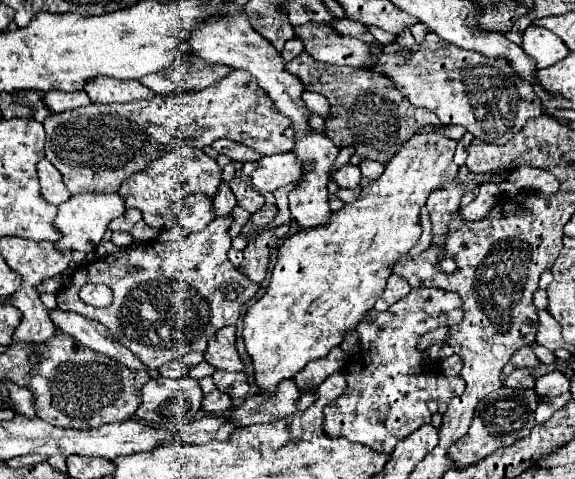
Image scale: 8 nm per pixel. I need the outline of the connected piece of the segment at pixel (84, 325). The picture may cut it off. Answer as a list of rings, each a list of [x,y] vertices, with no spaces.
[[[61,309],[49,311],[49,317],[59,331],[75,337],[81,345],[99,353],[107,353],[109,357],[115,357],[115,361],[127,365],[129,369],[145,369],[143,363],[135,359],[135,355],[127,347],[117,345],[117,341],[109,335],[109,331],[103,325],[99,325],[99,321],[85,319],[79,313],[69,313]]]

